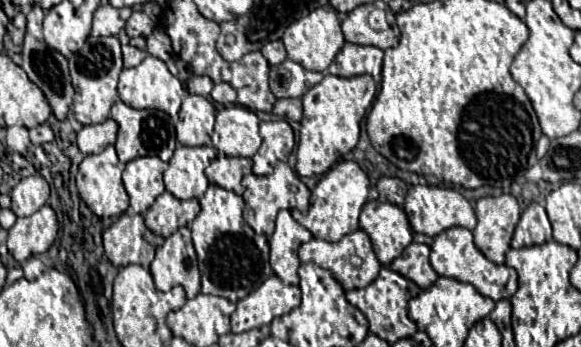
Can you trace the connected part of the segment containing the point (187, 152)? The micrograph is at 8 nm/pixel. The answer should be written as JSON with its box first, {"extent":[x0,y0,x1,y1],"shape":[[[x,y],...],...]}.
{"extent":[163,145,209,199],"shape":[[[177,145],[169,167],[163,173],[163,181],[167,191],[177,199],[199,199],[209,187],[199,149]]]}

